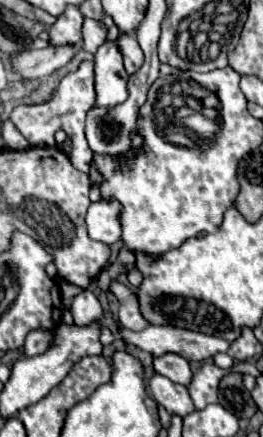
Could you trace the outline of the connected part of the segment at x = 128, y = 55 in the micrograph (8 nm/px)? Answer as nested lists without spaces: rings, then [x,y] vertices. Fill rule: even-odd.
[[[121,34],[121,36],[115,40],[115,46],[117,46],[117,50],[119,50],[121,56],[123,56],[125,70],[127,70],[129,74],[135,74],[135,72],[141,68],[141,64],[143,64],[143,52],[141,52],[141,48],[139,48],[137,38],[127,36],[127,34]]]

